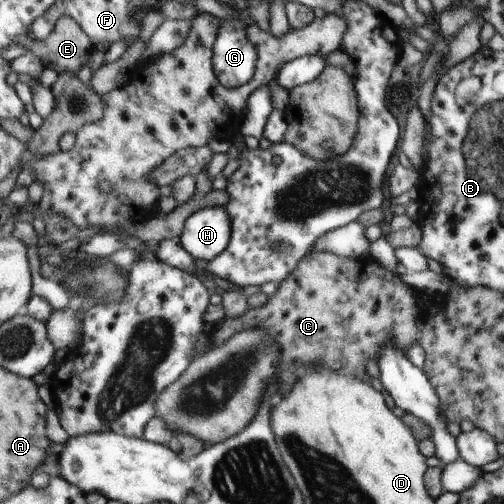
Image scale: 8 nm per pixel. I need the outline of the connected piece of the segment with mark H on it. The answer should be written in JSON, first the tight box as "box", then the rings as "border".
{"box":[179,206,233,263],"border":[[[215,206],[193,214],[179,241],[193,260],[208,263],[230,247],[233,233],[229,212],[225,206]]]}

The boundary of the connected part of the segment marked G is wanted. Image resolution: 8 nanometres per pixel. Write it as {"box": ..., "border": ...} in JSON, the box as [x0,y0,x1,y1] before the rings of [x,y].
{"box":[213,18,259,88],"border":[[[231,18],[221,22],[213,46],[213,68],[225,88],[239,88],[255,76],[259,52],[249,39],[247,28],[249,24]]]}

